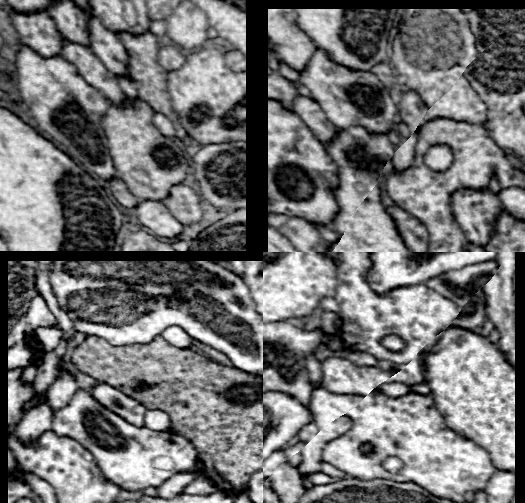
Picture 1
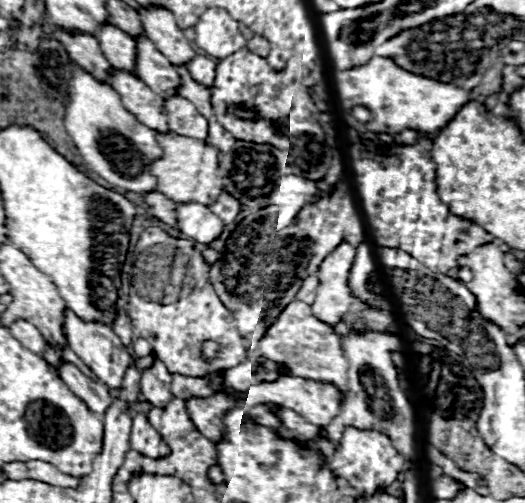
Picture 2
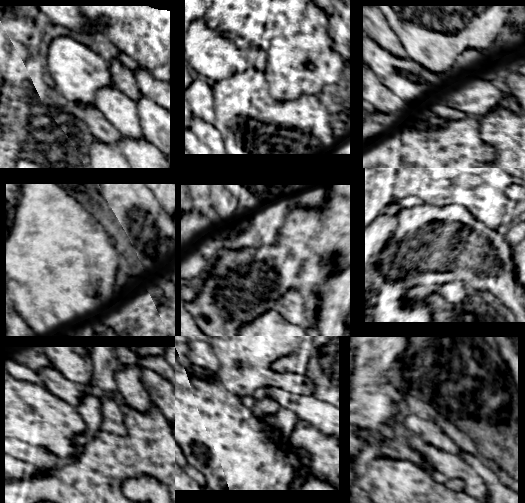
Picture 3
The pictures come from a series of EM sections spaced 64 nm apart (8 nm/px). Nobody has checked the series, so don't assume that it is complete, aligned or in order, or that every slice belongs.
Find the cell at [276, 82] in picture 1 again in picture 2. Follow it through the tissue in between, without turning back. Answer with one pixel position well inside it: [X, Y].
[29, 336]

